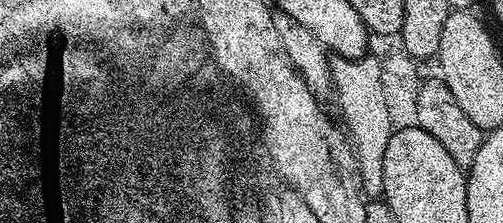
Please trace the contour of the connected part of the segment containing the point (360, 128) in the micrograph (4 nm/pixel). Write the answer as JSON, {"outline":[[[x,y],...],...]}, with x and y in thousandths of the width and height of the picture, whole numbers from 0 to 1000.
{"outline":[[[738,251],[716,260],[658,256],[656,323],[662,417],[672,417],[672,475],[680,489],[686,578],[702,646],[708,646],[712,794],[716,830],[730,874],[751,879],[759,861],[759,722],[763,664],[787,578],[787,552],[775,534],[775,484],[767,466],[771,426],[759,390],[759,278]]]}

